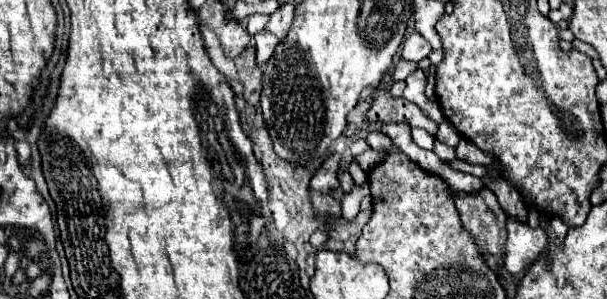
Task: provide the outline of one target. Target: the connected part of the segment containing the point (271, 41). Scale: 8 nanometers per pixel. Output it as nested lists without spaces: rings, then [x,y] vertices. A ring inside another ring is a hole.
[[[262,30],[262,32],[258,32],[256,36],[254,36],[254,48],[256,48],[256,64],[262,68],[264,66],[264,62],[272,56],[272,50],[274,50],[274,46],[276,46],[276,42],[278,42],[278,38],[274,36],[274,34],[268,34],[266,30]]]

